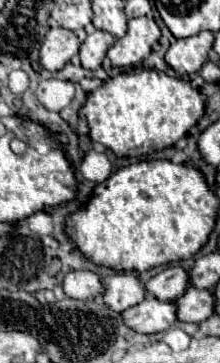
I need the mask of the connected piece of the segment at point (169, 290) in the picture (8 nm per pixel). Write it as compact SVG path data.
M171 265L145 283L147 293L155 295L161 301L175 301L175 297L183 297L189 287L187 269L181 265Z

